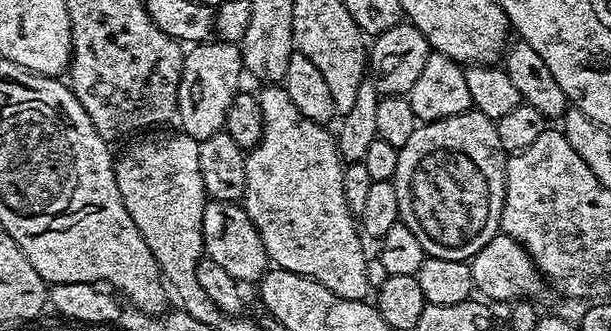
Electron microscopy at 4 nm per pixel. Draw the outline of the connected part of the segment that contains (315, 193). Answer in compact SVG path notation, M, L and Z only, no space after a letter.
M273 86L270 92L260 93L263 118L263 138L259 146L245 158L245 195L243 207L251 218L270 261L282 272L294 272L319 282L344 300L365 300L369 292L369 268L365 265L365 248L359 235L359 224L350 212L344 197L345 168L321 172L325 160L338 155L337 145L326 129L303 118L295 110L295 102L284 87Z

